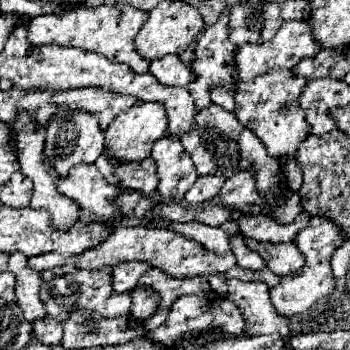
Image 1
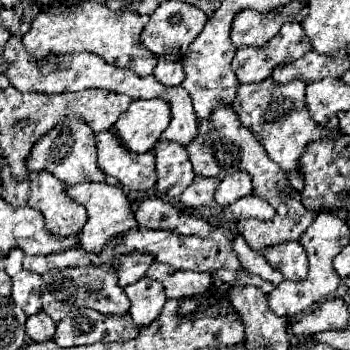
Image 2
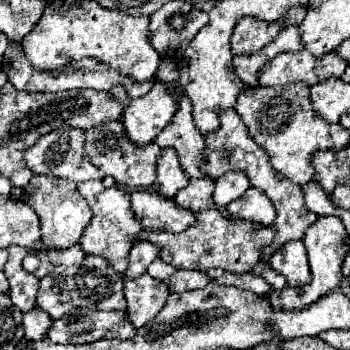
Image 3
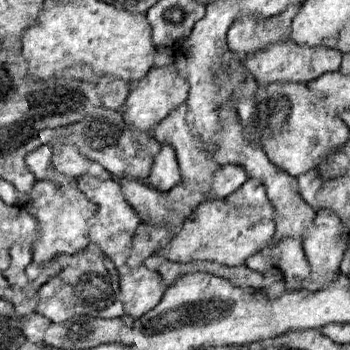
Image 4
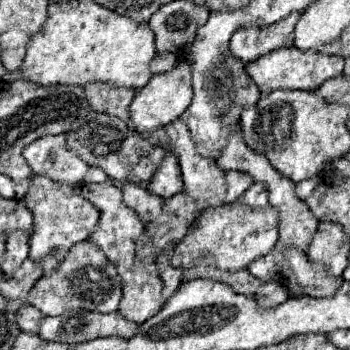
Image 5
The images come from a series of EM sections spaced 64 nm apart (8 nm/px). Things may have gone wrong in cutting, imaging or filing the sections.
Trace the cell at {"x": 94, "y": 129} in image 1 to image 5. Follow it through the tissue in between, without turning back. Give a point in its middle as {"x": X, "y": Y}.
{"x": 49, "y": 156}

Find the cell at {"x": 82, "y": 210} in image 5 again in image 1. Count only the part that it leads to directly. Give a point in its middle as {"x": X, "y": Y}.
{"x": 30, "y": 139}

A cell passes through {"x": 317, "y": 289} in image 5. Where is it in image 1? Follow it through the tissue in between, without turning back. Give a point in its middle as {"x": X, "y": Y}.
{"x": 284, "y": 259}

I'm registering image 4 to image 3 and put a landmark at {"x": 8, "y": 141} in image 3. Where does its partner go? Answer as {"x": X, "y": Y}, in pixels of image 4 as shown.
{"x": 11, "y": 147}

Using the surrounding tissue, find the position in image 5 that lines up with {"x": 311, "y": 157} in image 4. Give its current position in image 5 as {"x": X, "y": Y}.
{"x": 314, "y": 163}

